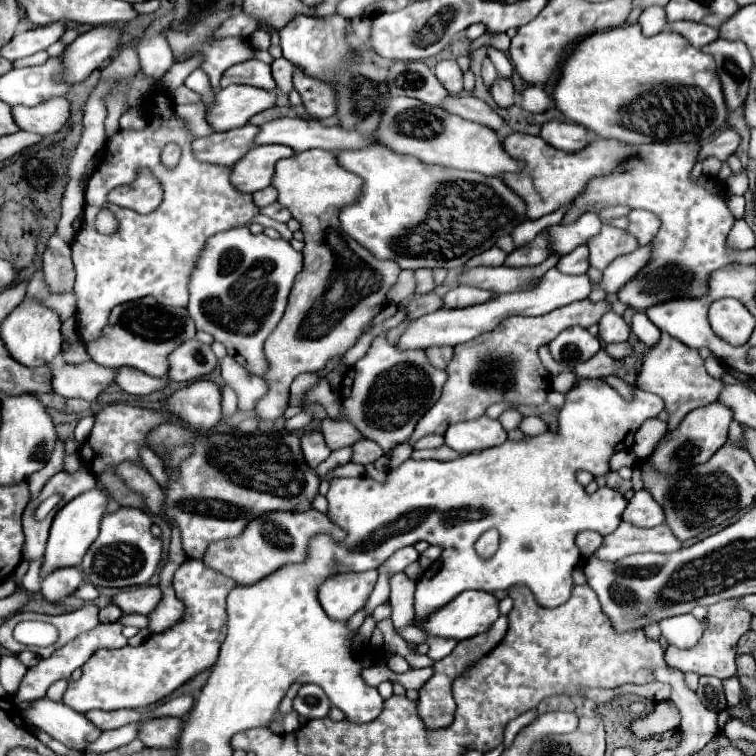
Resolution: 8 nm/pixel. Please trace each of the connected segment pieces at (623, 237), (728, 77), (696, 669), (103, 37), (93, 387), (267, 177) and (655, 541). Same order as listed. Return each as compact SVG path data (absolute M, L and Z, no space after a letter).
M604 223L600 233L594 235L586 245L590 249L590 265L604 269L614 257L622 253L632 253L638 247L638 241L628 231Z
M718 37L710 45L702 47L702 51L710 53L716 61L728 109L738 109L746 101L750 83L748 75L752 69L752 57L748 53L748 47L742 45L742 41L728 41Z
M726 599L720 603L714 603L708 607L708 621L710 629L702 635L700 643L694 649L666 649L666 663L674 669L680 669L684 673L692 671L696 675L712 675L718 679L730 679L736 675L736 643L738 639L750 629L750 613L742 613L742 609L734 609L736 599Z
M92 27L90 31L78 35L78 39L62 53L64 81L70 85L80 83L94 69L102 67L114 49L118 49L120 35L122 31L118 27Z
M94 361L80 365L48 365L52 369L54 393L62 397L82 397L94 401L116 379L116 369L96 365Z
M258 145L238 165L234 165L232 181L234 187L242 189L244 193L254 193L260 189L266 189L274 175L276 161L284 157L292 157L294 149L286 145Z
M622 521L614 533L604 537L604 543L596 555L604 561L618 561L632 553L672 553L680 547L682 543L674 537L674 533L670 533L668 525L660 525L658 529L642 529Z

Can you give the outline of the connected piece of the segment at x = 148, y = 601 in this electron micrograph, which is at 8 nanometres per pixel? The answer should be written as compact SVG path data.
M144 585L144 587L132 587L128 591L120 591L118 595L112 597L112 603L122 609L122 615L130 615L130 613L150 615L160 603L160 599L162 599L160 587Z

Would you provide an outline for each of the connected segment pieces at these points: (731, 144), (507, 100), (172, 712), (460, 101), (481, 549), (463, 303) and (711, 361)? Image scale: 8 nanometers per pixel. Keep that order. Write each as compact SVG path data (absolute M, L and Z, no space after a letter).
M724 129L712 141L702 145L702 149L698 153L698 161L704 161L708 157L716 157L720 161L726 161L738 149L738 145L740 145L738 133L732 129Z
M498 77L490 87L490 93L500 107L510 107L514 103L514 85L506 77Z
M180 695L172 701L166 701L166 703L158 705L154 711L148 713L148 717L180 717L180 719L184 719L190 713L192 705L194 705L192 695Z
M448 95L442 103L440 103L442 109L446 109L448 113L454 113L454 115L460 115L464 119L470 119L470 121L476 121L476 123L482 123L494 131L498 131L504 121L502 117L488 105L484 103L482 99L474 97L474 95L466 95L466 97L460 97L460 95Z
M492 529L492 531L486 531L480 535L480 539L476 541L476 553L480 557L492 557L498 549L498 543L500 543L500 537L498 537L498 531Z
M458 285L456 289L448 291L444 295L444 309L460 309L460 307L470 307L470 305L478 305L484 303L492 297L490 291L480 291L478 287L472 285Z
M708 357L708 359L706 359L706 371L708 371L714 379L722 379L722 375L726 373L726 365L724 365L720 359L716 359L716 357Z

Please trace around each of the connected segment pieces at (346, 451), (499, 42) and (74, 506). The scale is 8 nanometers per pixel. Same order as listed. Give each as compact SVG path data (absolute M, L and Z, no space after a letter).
M350 447L336 449L336 451L332 451L332 453L330 453L330 457L328 457L326 461L322 461L322 465L318 465L314 471L316 471L316 475L318 475L320 479L326 479L328 471L332 471L332 469L336 469L336 467L340 467L340 465L348 463L348 461L350 461L350 457L352 457L352 449L350 449Z
M485 33L472 42L470 55L472 55L472 51L475 51L479 47L486 46L488 44L496 44L496 48L506 52L509 50L511 38L506 33L500 33L498 35L490 35L489 33Z
M96 487L90 493L82 493L76 499L72 499L70 503L66 503L54 517L52 521L52 529L50 529L50 537L46 543L46 553L42 559L42 575L52 573L54 569L64 569L64 567L78 567L82 563L84 553L88 551L88 547L94 543L94 539L98 537L98 527L100 527L100 519L106 511L108 505L108 495Z

